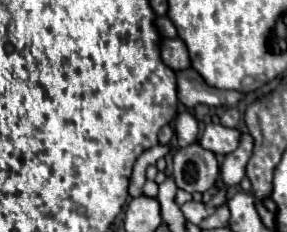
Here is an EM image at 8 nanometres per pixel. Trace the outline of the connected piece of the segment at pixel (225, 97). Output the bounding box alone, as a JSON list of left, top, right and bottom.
[176,68,244,108]

